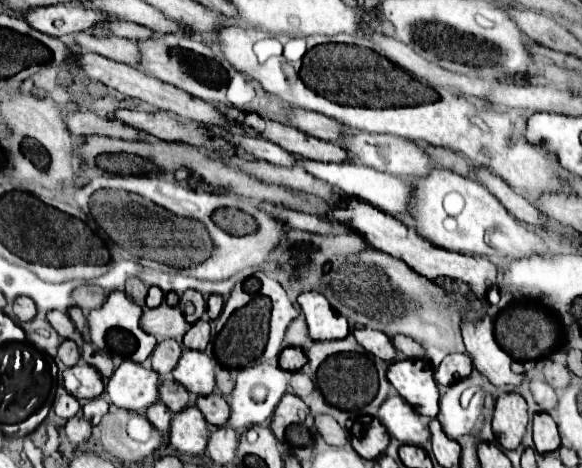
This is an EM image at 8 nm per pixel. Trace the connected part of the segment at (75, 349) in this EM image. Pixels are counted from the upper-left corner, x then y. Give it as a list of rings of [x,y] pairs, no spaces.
[[[67,339],[67,341],[59,347],[59,357],[61,357],[61,361],[63,361],[67,367],[71,367],[71,365],[75,365],[75,363],[81,359],[81,349],[79,349],[79,345],[77,345],[75,341]]]

